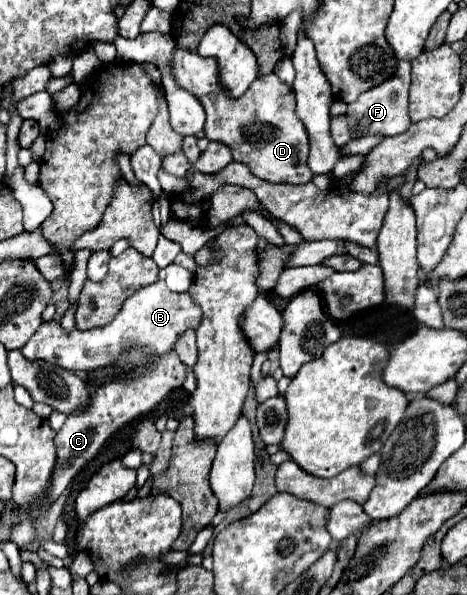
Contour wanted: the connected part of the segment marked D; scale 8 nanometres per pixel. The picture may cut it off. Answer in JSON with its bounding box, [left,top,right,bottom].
[172,48,312,184]

